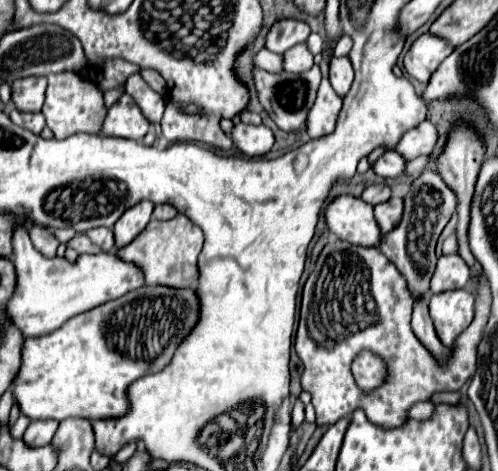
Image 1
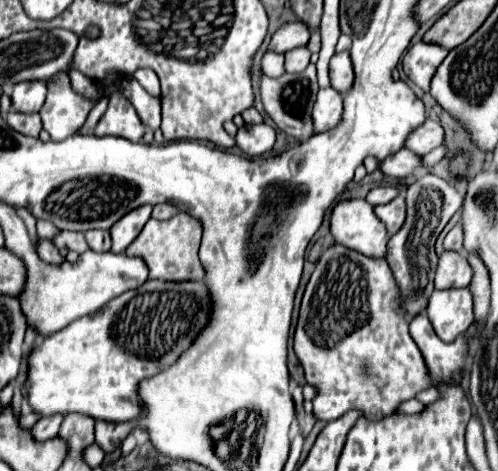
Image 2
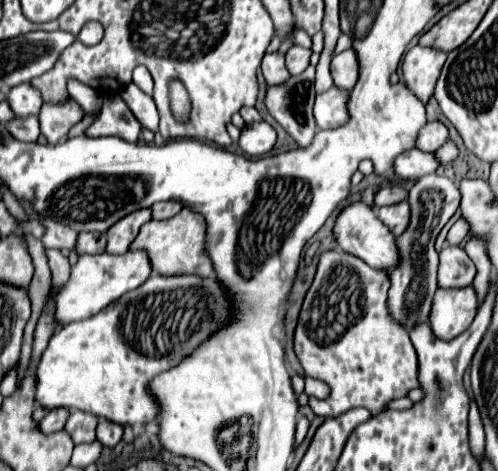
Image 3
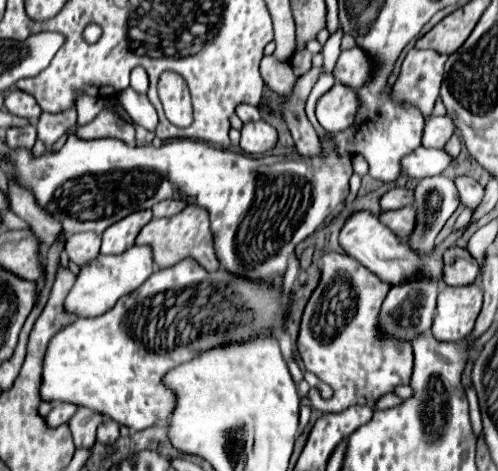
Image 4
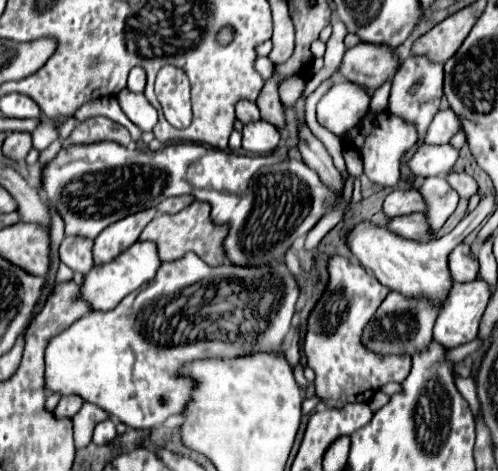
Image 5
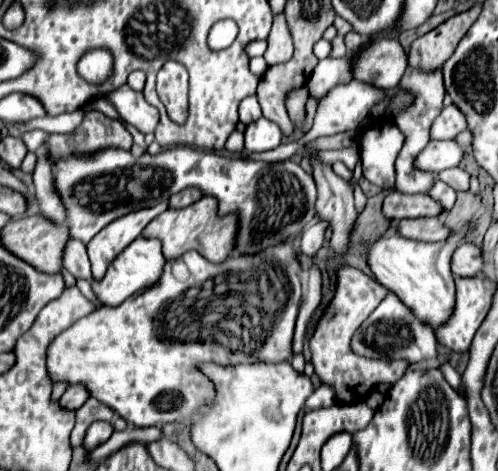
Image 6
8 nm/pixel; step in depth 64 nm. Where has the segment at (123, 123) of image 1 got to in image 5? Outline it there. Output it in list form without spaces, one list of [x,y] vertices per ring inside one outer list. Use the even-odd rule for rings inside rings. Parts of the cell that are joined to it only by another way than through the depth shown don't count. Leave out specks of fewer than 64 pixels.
[[[94,116],[94,118],[88,118],[88,120],[76,124],[74,132],[64,142],[64,146],[68,146],[68,144],[92,144],[92,142],[102,142],[102,140],[112,140],[112,142],[118,142],[124,146],[128,146],[132,142],[130,132],[122,124],[112,122],[106,116]]]

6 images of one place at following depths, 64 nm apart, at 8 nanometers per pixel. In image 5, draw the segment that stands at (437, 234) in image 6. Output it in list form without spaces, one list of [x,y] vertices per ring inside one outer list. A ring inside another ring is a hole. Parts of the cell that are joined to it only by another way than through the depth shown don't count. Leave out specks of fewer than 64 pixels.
[[[420,212],[388,218],[386,228],[402,238],[408,238],[408,240],[418,238],[422,242],[428,242],[432,238],[428,232],[428,220],[424,220],[424,214],[420,214]]]

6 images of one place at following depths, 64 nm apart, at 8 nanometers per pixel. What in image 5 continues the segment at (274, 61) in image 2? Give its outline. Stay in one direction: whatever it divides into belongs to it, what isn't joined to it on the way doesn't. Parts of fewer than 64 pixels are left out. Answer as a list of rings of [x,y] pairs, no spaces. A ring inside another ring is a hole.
[[[258,58],[256,60],[256,70],[264,80],[270,80],[274,76],[274,64],[268,58]],[[296,74],[296,76],[290,76],[290,78],[284,78],[280,80],[280,100],[286,104],[286,106],[294,106],[296,100],[300,98],[300,90],[304,88],[304,76],[302,74]]]

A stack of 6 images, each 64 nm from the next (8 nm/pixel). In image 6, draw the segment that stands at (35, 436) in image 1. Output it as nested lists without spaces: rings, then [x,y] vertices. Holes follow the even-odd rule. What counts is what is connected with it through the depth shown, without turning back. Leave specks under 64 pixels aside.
[[[68,388],[60,398],[60,406],[64,410],[78,410],[86,400],[88,392],[84,392],[84,388]]]

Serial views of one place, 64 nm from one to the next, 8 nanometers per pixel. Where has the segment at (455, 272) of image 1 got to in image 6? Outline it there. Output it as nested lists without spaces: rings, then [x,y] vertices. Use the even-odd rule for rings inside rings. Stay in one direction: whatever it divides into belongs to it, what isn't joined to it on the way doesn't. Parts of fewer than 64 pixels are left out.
[[[470,242],[460,244],[452,254],[452,272],[460,278],[470,278],[470,276],[478,276],[480,270],[482,270],[482,260],[478,246]]]

